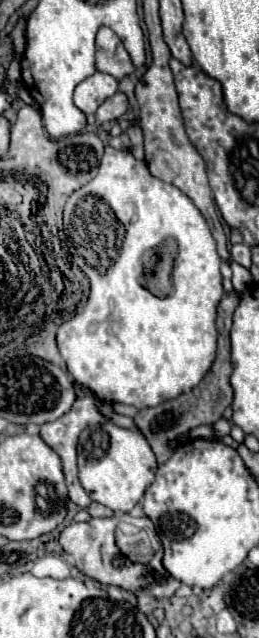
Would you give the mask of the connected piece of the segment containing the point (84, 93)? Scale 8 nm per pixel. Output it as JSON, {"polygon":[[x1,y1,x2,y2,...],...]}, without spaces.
{"polygon":[[93,73,91,77,87,77,85,81,81,81,77,87,75,87,75,105,85,113,85,115,91,115,97,111,97,107,109,99,111,95,117,93,117,79,113,79,111,75,107,73]]}

